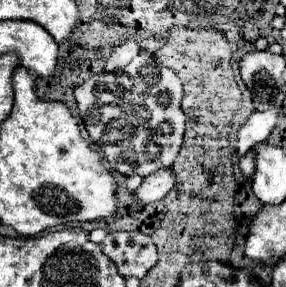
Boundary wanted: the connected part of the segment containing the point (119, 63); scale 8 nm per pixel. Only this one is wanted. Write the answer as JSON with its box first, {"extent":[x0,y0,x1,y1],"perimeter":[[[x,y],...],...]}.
{"extent":[105,40,140,72],"perimeter":[[[128,40],[121,44],[108,58],[105,66],[107,72],[114,72],[125,67],[139,54],[140,48],[135,40]]]}

